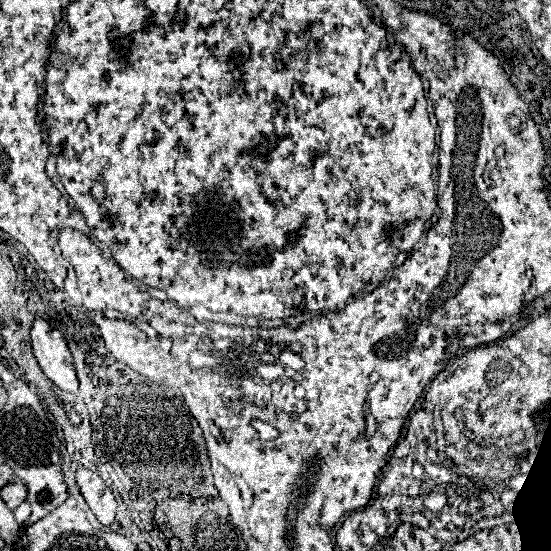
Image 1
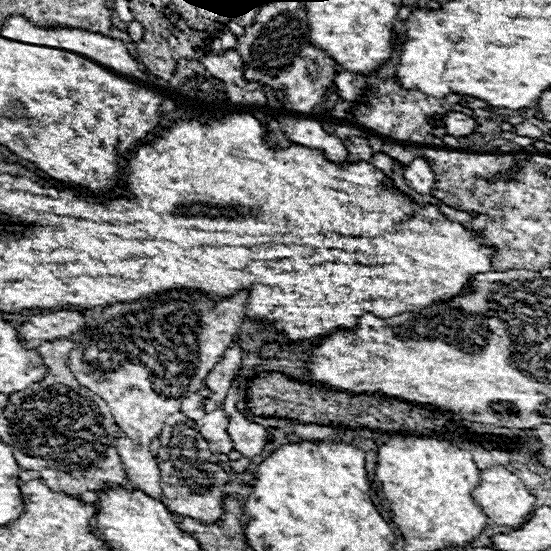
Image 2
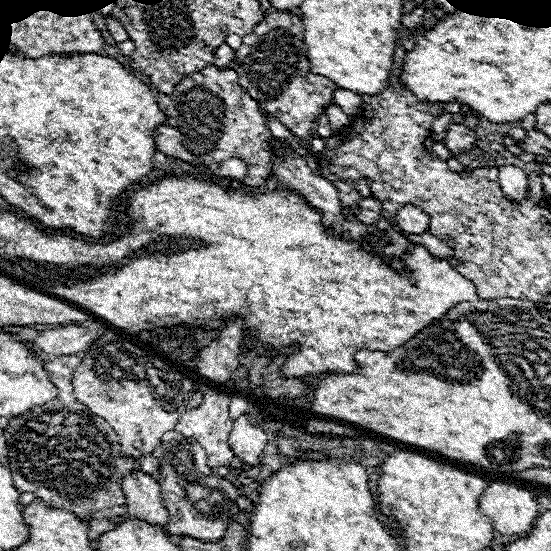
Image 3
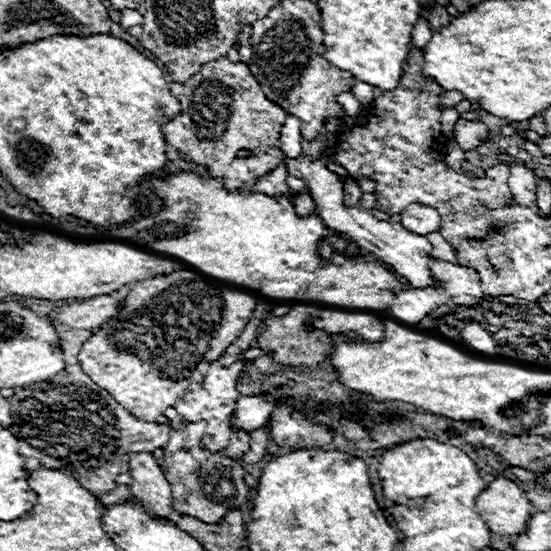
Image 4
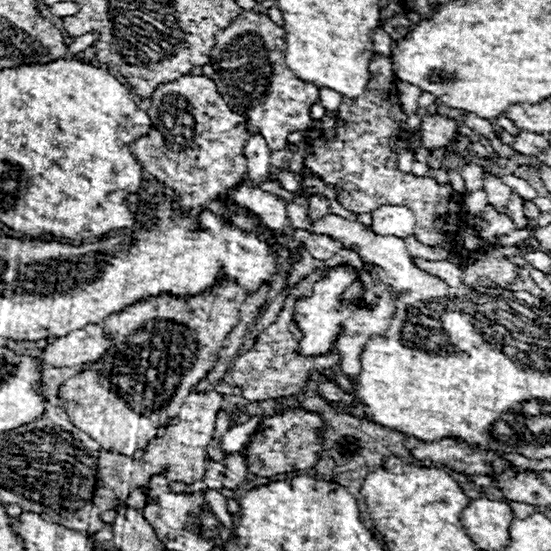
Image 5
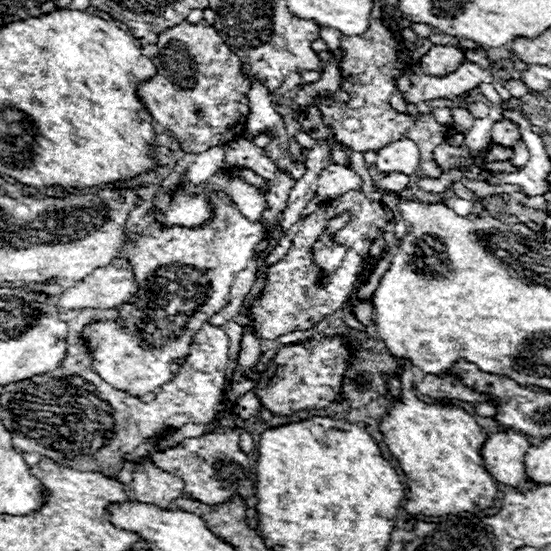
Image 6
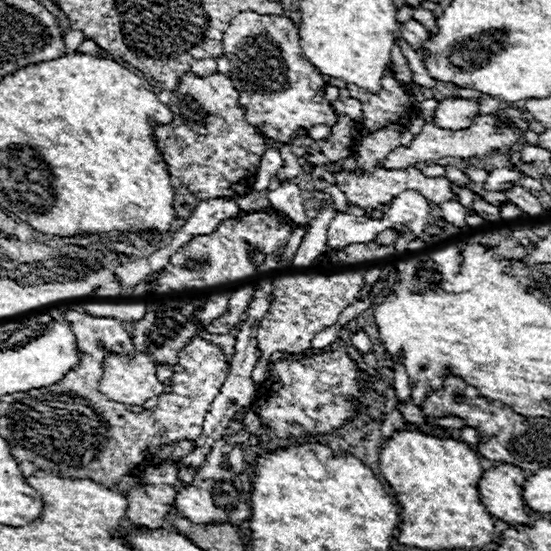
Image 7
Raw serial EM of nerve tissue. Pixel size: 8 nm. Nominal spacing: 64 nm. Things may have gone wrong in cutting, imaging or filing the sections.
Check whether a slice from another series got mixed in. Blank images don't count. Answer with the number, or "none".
1

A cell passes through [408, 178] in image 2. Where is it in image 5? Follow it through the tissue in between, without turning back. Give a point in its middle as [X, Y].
[398, 221]

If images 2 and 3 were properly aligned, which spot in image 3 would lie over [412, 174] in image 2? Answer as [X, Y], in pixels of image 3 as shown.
[403, 209]

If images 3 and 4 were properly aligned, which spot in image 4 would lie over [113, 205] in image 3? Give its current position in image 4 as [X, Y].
[120, 189]

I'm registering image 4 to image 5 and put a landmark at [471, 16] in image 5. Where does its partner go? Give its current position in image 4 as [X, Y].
[512, 19]

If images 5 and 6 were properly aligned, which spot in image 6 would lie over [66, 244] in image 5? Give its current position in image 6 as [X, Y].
[72, 189]

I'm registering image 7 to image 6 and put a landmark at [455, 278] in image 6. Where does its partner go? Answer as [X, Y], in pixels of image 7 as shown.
[453, 299]

